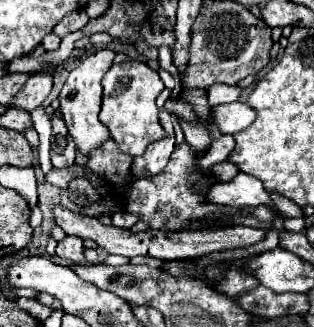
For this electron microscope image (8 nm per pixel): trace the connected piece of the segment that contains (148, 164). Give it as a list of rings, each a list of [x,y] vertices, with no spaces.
[[[164,89],[156,100],[157,107],[160,109],[160,123],[168,131],[168,137],[152,143],[142,157],[136,157],[132,161],[132,167],[130,167],[132,177],[154,177],[160,173],[160,169],[166,167],[166,163],[170,159],[170,153],[174,149],[174,127],[172,127],[170,113],[164,109],[164,103],[168,101],[170,93],[172,93],[170,89]]]

